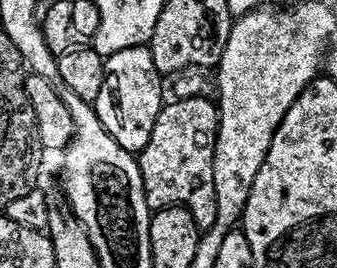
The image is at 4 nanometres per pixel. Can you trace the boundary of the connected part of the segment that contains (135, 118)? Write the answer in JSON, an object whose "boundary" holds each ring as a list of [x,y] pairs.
{"boundary":[[[151,47],[127,48],[111,53],[104,62],[102,90],[94,107],[102,126],[127,152],[138,154],[150,142],[150,130],[162,107],[160,100],[162,73],[154,66]]]}

